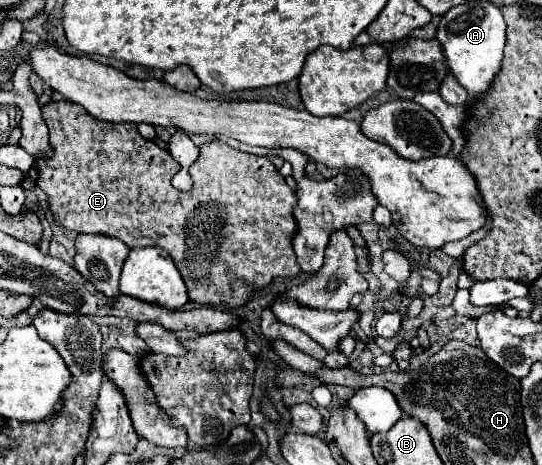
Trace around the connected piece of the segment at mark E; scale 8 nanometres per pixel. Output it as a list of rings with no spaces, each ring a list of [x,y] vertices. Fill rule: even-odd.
[[[66,100],[46,104],[42,108],[42,116],[44,116],[44,122],[46,122],[48,130],[50,130],[50,144],[54,148],[54,156],[50,160],[40,160],[38,162],[38,182],[36,184],[48,194],[48,202],[50,202],[50,210],[54,214],[54,220],[60,226],[64,226],[66,230],[72,230],[76,234],[106,234],[106,236],[122,240],[128,248],[138,248],[138,246],[160,246],[160,248],[164,248],[172,256],[178,272],[182,274],[182,280],[184,280],[184,284],[188,288],[190,302],[196,304],[196,306],[198,304],[214,304],[212,300],[218,300],[218,304],[222,304],[226,308],[238,308],[238,306],[246,304],[246,300],[254,294],[254,290],[260,290],[260,288],[268,286],[274,278],[278,278],[278,276],[292,278],[292,276],[296,276],[300,272],[296,256],[294,256],[294,250],[292,250],[292,236],[294,236],[294,218],[292,218],[294,190],[286,184],[286,180],[280,176],[278,168],[268,158],[234,150],[232,146],[228,146],[222,140],[212,140],[212,142],[200,146],[200,156],[190,166],[190,176],[194,180],[192,190],[190,192],[180,192],[180,190],[176,190],[170,184],[172,176],[180,170],[180,164],[170,156],[170,152],[162,150],[156,142],[144,140],[138,134],[136,124],[112,124],[112,122],[98,120],[98,118],[90,116],[80,104],[70,104]]]

